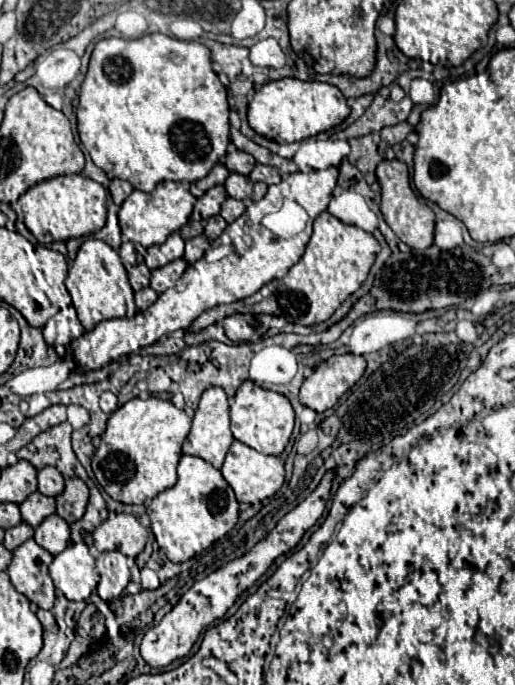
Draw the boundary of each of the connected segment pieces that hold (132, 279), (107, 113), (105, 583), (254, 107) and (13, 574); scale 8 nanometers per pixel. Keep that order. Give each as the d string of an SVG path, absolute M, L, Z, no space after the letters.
M133 265L127 269L129 273L129 283L133 287L133 291L139 291L143 287L149 287L149 277L151 277L151 271L147 269L147 265Z
M163 33L139 39L107 37L97 41L77 105L77 131L82 147L109 179L125 179L151 193L161 181L197 181L221 161L229 145L227 87L211 67L211 51L197 41L181 41Z
M105 551L97 557L99 585L97 593L101 599L109 601L119 597L131 582L131 568L137 566L135 558L127 557L119 551Z
M293 77L267 81L251 99L247 117L255 133L277 141L277 143L295 143L307 137L313 137L321 131L329 131L341 125L349 117L351 109L343 93L329 83L317 81L299 81Z
M29 539L13 551L13 561L7 569L13 587L39 609L51 609L55 603L55 587L47 573L51 561L53 555Z

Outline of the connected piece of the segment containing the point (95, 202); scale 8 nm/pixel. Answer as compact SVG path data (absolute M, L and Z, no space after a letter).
M65 175L53 177L31 187L23 197L12 205L17 219L24 222L27 229L39 243L67 241L75 237L85 237L97 233L107 219L107 191L101 183L87 179L85 175Z

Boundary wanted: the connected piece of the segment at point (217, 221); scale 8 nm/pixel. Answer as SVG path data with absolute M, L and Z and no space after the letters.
M215 215L215 217L211 217L211 219L205 221L205 237L207 237L209 241L215 241L215 239L223 233L225 227L227 227L225 219L223 219L221 215Z

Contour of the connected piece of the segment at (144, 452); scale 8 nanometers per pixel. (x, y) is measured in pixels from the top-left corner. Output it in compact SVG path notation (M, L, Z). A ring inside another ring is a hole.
M159 397L131 399L111 413L101 445L93 455L93 473L109 497L121 503L147 505L155 495L177 481L181 445L189 435L191 419L183 409Z

